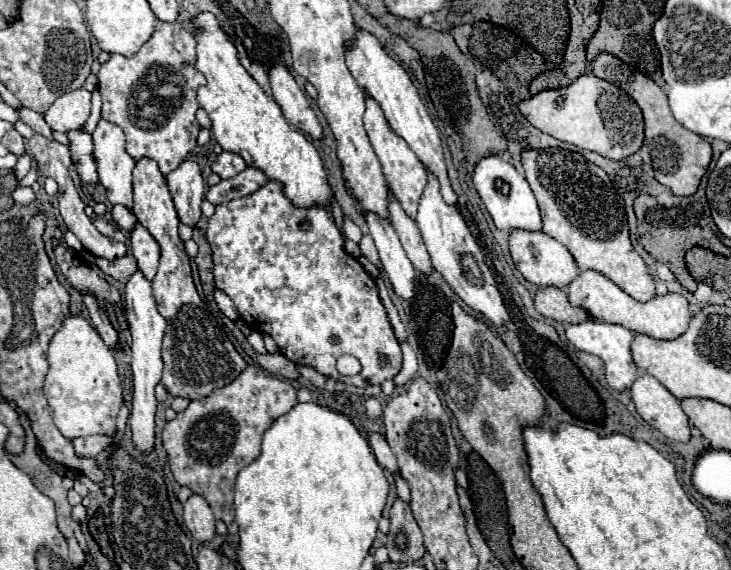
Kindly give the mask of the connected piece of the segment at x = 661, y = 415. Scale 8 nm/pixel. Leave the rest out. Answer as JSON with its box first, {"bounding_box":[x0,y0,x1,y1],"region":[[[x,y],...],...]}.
{"bounding_box":[630,374,690,442],"region":[[[640,374],[630,388],[638,414],[666,438],[688,442],[690,422],[684,414],[680,400],[674,398],[654,376]]]}

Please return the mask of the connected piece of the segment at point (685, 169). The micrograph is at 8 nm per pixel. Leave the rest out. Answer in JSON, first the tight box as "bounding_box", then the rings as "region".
{"bounding_box":[592,52,712,196],"region":[[[606,52],[598,54],[596,60],[592,62],[592,72],[598,78],[616,84],[618,88],[622,88],[626,94],[630,94],[638,102],[638,106],[644,114],[644,122],[646,122],[646,146],[650,150],[654,178],[660,184],[668,186],[676,196],[692,196],[698,190],[698,184],[700,184],[702,176],[706,174],[708,164],[712,160],[710,142],[706,138],[690,132],[682,124],[678,124],[670,112],[668,96],[662,92],[662,88],[654,80],[646,78],[642,72],[620,62],[616,56],[610,56]]]}

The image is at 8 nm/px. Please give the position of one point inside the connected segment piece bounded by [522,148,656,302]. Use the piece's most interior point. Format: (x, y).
(580, 208)

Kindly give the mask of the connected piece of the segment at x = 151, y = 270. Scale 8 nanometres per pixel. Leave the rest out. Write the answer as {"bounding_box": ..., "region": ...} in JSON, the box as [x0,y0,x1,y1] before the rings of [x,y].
{"bounding_box":[132,224,160,280],"region":[[[136,224],[136,228],[132,230],[132,250],[134,250],[134,258],[138,262],[138,268],[142,270],[142,274],[152,280],[160,262],[160,246],[158,242],[150,236],[150,232]]]}

